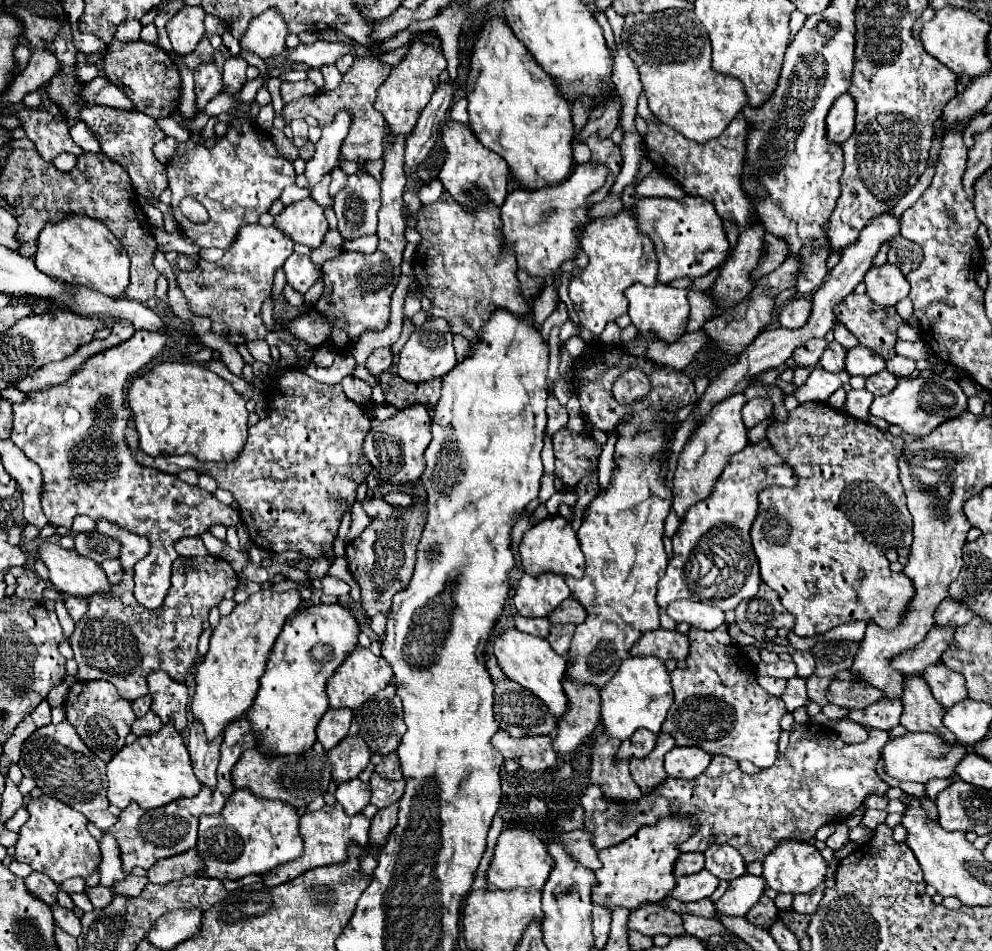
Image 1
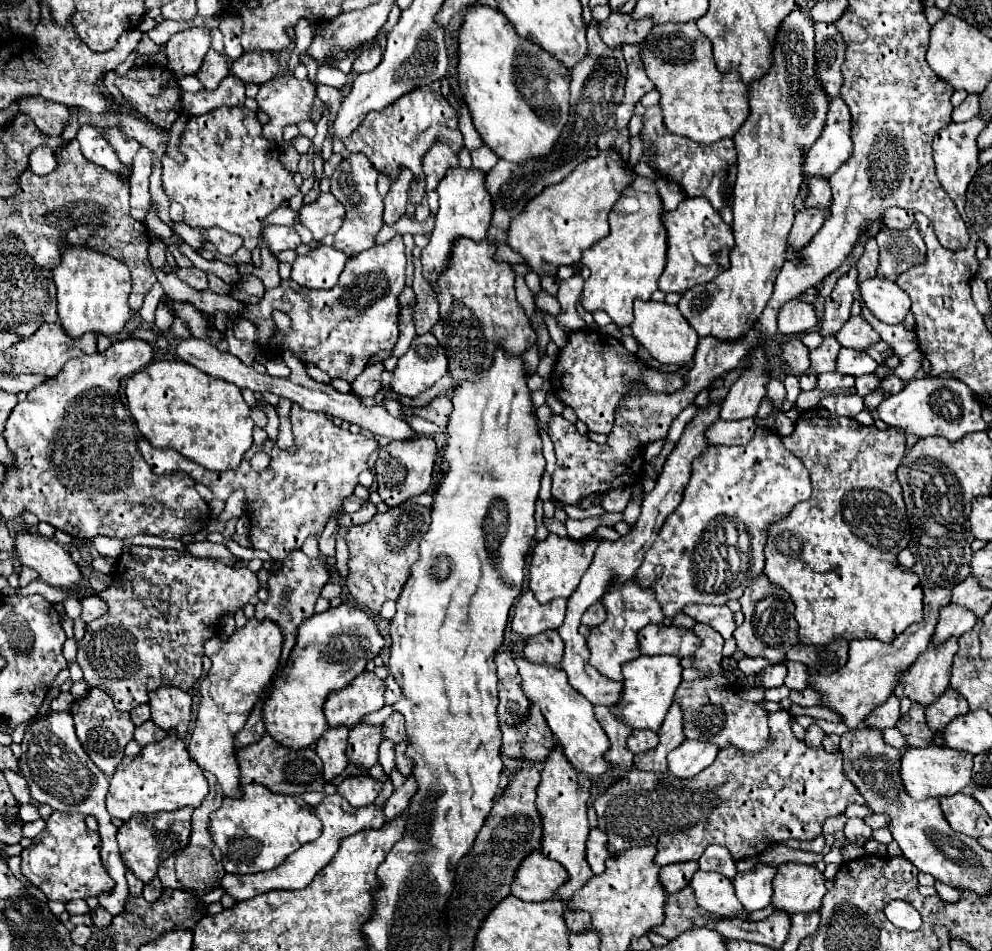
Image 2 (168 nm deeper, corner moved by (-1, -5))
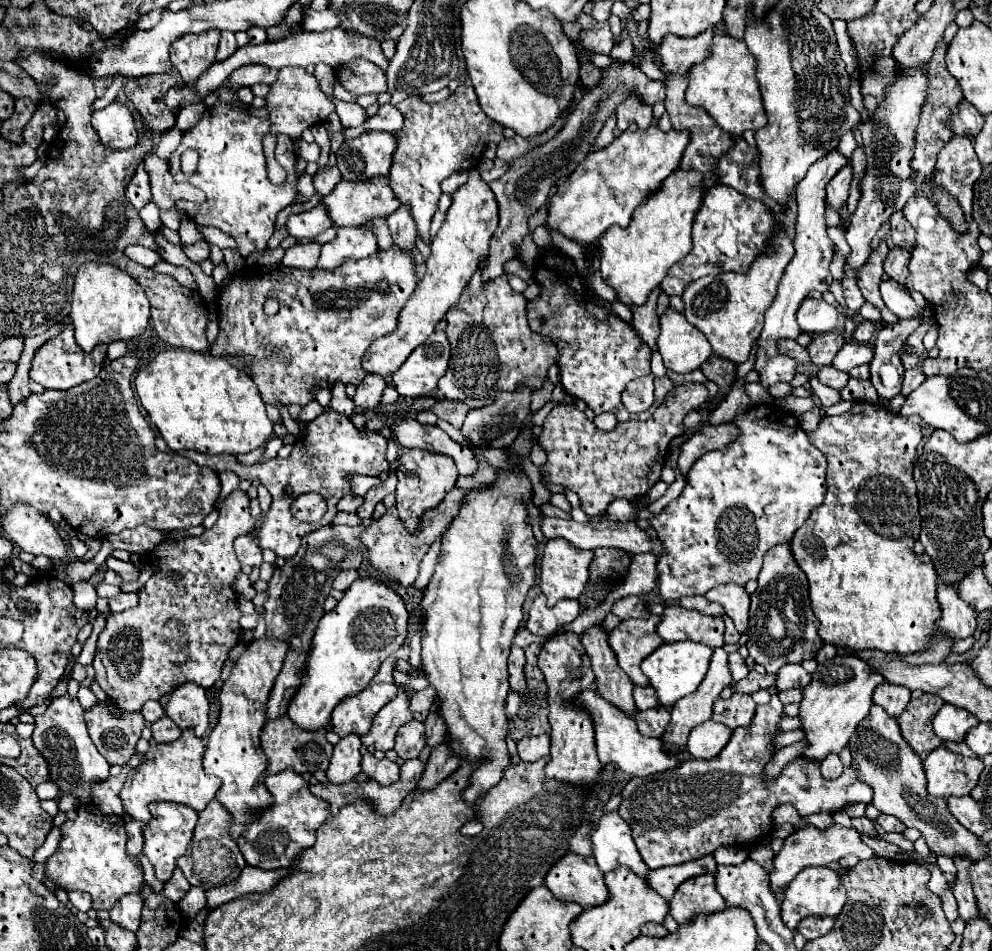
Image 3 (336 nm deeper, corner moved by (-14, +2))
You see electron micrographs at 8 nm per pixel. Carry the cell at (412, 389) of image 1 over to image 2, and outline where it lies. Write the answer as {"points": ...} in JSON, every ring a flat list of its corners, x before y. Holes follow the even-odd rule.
{"points":[[441,394,425,408,403,408,403,412,409,414,409,416,413,416,413,414,421,416,421,418,425,418,425,420,441,426,441,428,445,428,447,422,449,422,449,414,453,412,453,404,451,404,449,396]]}

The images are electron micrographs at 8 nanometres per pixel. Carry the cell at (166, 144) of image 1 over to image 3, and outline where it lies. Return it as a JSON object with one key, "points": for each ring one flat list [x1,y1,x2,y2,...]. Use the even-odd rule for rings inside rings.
{"points":[[146,203,146,205,142,207,142,211,140,211,140,217,142,217,142,221,146,223,146,227,148,227,150,231,158,231,158,227,162,225,162,221,160,221,160,211,158,211,158,207,156,207,154,203]]}

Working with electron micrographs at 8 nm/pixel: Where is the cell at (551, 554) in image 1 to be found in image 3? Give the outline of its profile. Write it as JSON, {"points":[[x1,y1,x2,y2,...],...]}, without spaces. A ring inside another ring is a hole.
{"points":[[548,539,542,553,540,589,548,597,548,607,560,599,578,599,590,577,592,551,572,547,564,539]]}

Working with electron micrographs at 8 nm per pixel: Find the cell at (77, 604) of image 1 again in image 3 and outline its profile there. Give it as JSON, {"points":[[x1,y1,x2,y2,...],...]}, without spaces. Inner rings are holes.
{"points":[[118,593,116,597,112,597,108,601,110,605,110,611,124,611,124,609,130,609,138,603,138,595,136,593]]}

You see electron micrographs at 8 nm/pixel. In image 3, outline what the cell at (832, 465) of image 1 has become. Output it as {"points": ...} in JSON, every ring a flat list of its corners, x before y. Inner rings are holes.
{"points":[[856,401,850,413,822,417,814,431,806,433,814,447,828,459,826,499,812,511,804,527,790,541,792,555,810,583,810,603,820,619,818,635,824,643,846,649,880,649,916,653,928,645,928,637,940,617,936,599,936,571,928,557,916,557,912,547,920,535,920,513,912,465,922,439,920,417,892,415,886,407]]}

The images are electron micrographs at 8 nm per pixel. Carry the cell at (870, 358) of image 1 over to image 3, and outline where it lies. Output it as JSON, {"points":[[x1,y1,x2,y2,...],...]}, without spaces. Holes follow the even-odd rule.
{"points":[[846,343,846,345,838,351,838,355,836,355,836,359,834,359,832,365,834,365,836,369,848,373,852,367,870,363,870,361,872,361,872,355,874,355,874,351,872,351,872,347,868,347,868,345,862,345,862,343]]}

